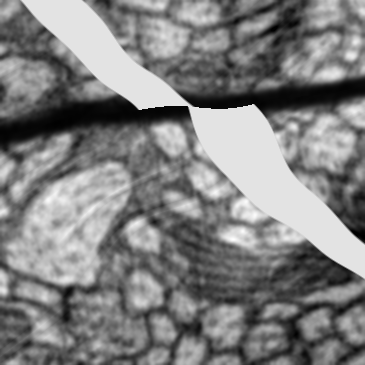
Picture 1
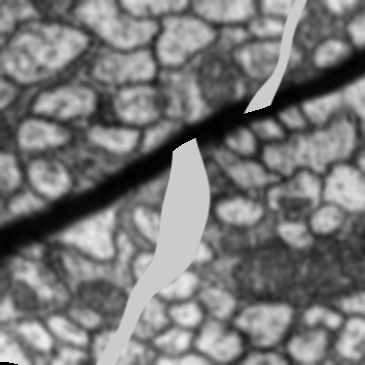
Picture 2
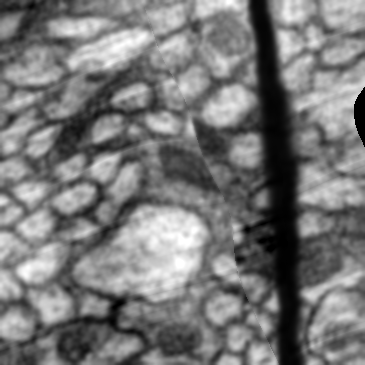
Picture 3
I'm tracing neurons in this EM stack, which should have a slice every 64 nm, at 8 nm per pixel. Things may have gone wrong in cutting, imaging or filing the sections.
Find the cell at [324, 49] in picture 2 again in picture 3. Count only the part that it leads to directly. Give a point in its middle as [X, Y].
[295, 12]

